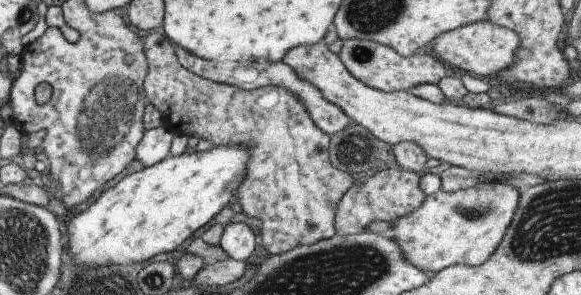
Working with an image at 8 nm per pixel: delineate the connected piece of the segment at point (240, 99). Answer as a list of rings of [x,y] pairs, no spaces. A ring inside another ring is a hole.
[[[149,33],[145,36],[143,42],[143,53],[147,66],[147,74],[143,84],[145,100],[146,103],[151,104],[153,108],[159,110],[165,128],[173,134],[182,134],[187,137],[196,136],[198,139],[205,138],[205,140],[209,140],[213,146],[233,146],[233,144],[239,144],[239,146],[245,146],[245,148],[249,150],[249,152],[247,152],[247,164],[245,164],[245,176],[243,176],[243,180],[241,180],[241,184],[239,184],[239,188],[237,188],[237,192],[235,192],[233,197],[237,198],[242,213],[246,214],[247,217],[253,217],[261,221],[261,245],[267,254],[269,254],[269,256],[277,256],[277,254],[289,252],[289,250],[293,250],[293,248],[309,246],[315,244],[315,242],[327,240],[331,238],[331,236],[334,236],[333,214],[335,214],[335,206],[337,206],[337,202],[341,200],[341,196],[349,190],[352,178],[349,174],[345,174],[331,166],[329,158],[327,158],[329,135],[321,132],[321,130],[313,124],[311,118],[307,116],[305,106],[301,104],[301,100],[299,100],[295,94],[291,94],[289,90],[277,88],[277,86],[263,86],[254,90],[239,90],[239,88],[235,88],[235,86],[217,84],[217,82],[211,82],[211,80],[195,76],[195,74],[192,74],[189,70],[185,70],[185,68],[177,62],[174,46],[171,46],[169,40],[165,38],[163,33]]]

